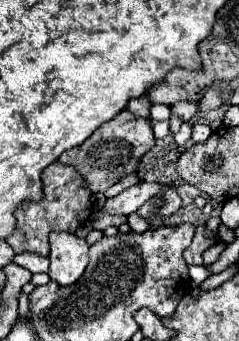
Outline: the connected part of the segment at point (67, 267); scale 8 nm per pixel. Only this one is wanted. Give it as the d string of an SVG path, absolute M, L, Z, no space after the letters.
M72 232L50 234L50 278L58 284L76 282L88 266L88 242Z

